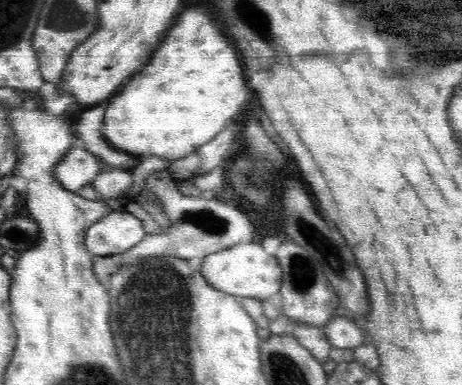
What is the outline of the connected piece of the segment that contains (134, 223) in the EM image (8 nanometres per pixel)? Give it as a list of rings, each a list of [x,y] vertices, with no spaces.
[[[125,209],[112,210],[89,228],[85,236],[87,250],[102,257],[125,252],[145,236],[142,221]]]

